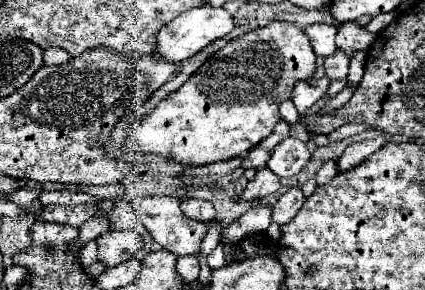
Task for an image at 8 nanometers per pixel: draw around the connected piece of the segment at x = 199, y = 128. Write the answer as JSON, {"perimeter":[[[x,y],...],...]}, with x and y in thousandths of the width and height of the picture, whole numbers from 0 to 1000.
{"perimeter":[[[635,83],[584,110],[555,138],[541,138],[513,186],[504,186],[447,276],[381,345],[367,379],[344,400],[325,434],[301,448],[301,531],[367,531],[391,552],[414,552],[428,566],[504,566],[541,545],[560,545],[588,524],[612,483],[635,469],[640,441],[659,421],[654,366],[687,338],[692,290],[706,276],[729,276],[744,248],[744,186],[734,179],[729,138],[711,97],[692,83]]]}

